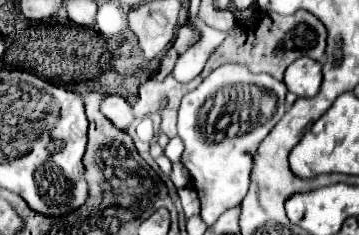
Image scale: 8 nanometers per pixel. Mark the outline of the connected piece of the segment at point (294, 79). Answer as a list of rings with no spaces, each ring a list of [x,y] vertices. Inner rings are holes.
[[[299,58],[285,70],[285,84],[297,96],[315,96],[321,88],[321,64],[311,58]]]

